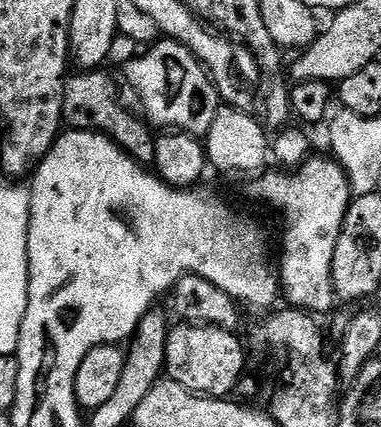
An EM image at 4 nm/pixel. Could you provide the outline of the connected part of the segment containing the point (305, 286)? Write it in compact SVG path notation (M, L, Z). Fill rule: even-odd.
M331 157L312 158L300 163L292 174L268 174L255 179L252 194L280 213L284 235L280 238L278 286L289 307L321 316L334 303L332 260L348 206L353 200L348 177L339 162Z

